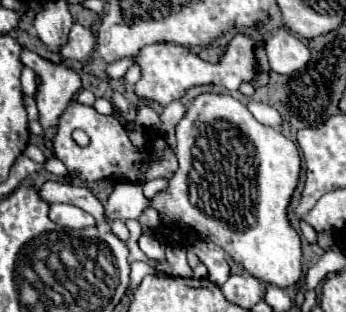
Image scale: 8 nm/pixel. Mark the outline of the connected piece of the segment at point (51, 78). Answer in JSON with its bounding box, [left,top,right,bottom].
[21,48,81,152]

